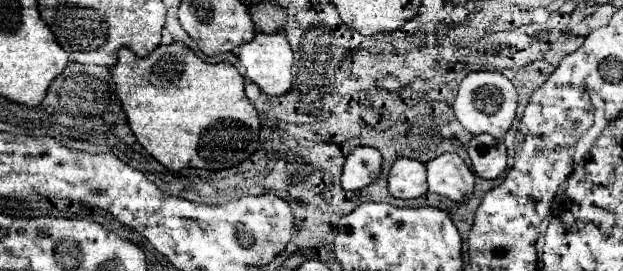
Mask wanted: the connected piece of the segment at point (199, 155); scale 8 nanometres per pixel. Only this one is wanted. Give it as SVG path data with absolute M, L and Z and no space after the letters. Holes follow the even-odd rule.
M184 43L160 45L148 57L140 59L130 49L118 51L118 63L112 67L116 93L126 113L128 125L136 135L136 141L166 169L180 171L184 167L220 171L238 165L238 155L258 149L260 119L254 105L244 95L244 79L230 63L204 63ZM252 143L254 147L246 147Z

